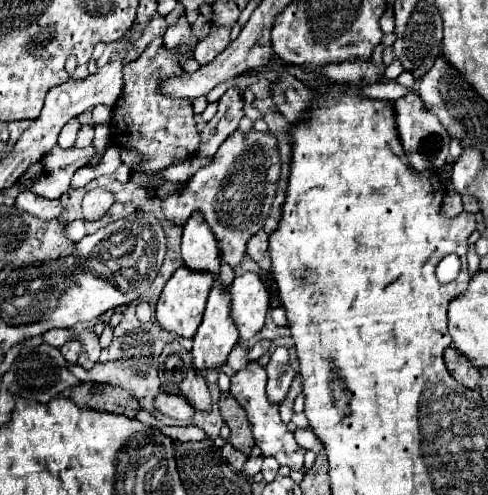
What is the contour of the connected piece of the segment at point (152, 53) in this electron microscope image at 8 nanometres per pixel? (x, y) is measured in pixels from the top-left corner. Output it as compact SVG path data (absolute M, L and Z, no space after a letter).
M157 37L149 43L149 47L131 63L123 65L123 93L117 99L112 109L110 126L110 140L121 149L131 149L135 153L141 155L141 165L137 165L137 169L141 169L147 177L149 183L141 185L147 189L157 189L161 187L165 181L159 179L159 173L163 169L167 169L169 165L177 163L177 161L187 161L195 155L195 149L199 149L199 131L195 125L195 113L193 113L193 105L191 99L177 99L177 97L167 97L159 85L163 85L163 81L167 77L177 77L179 73L185 73L181 67L181 57L183 53L179 49L167 49L163 45L163 37Z

